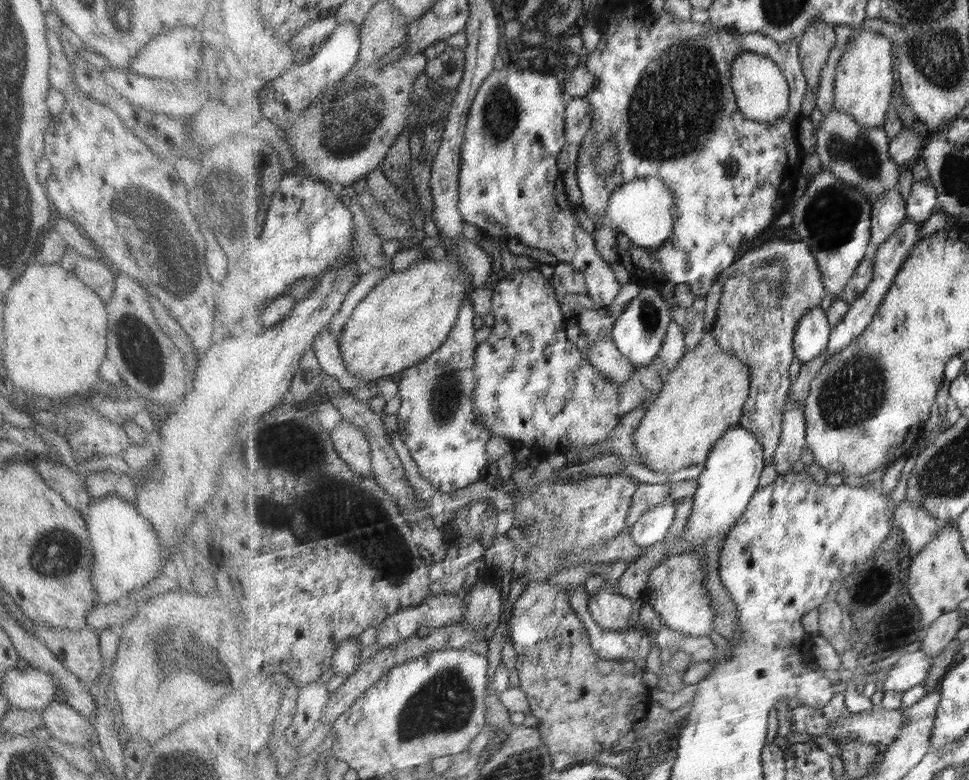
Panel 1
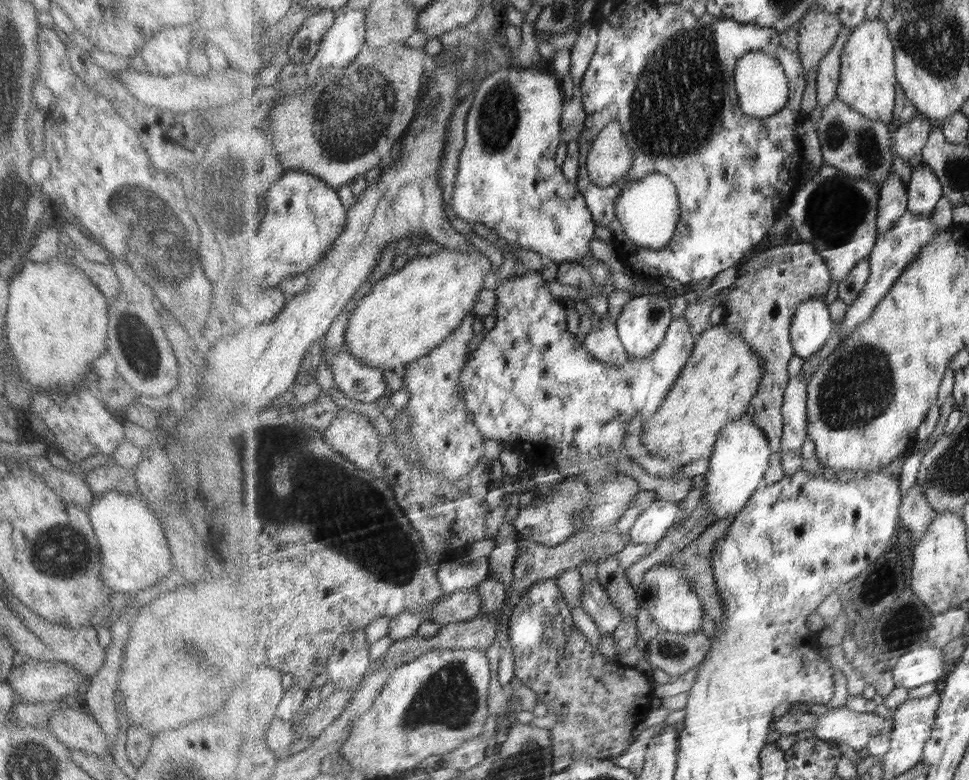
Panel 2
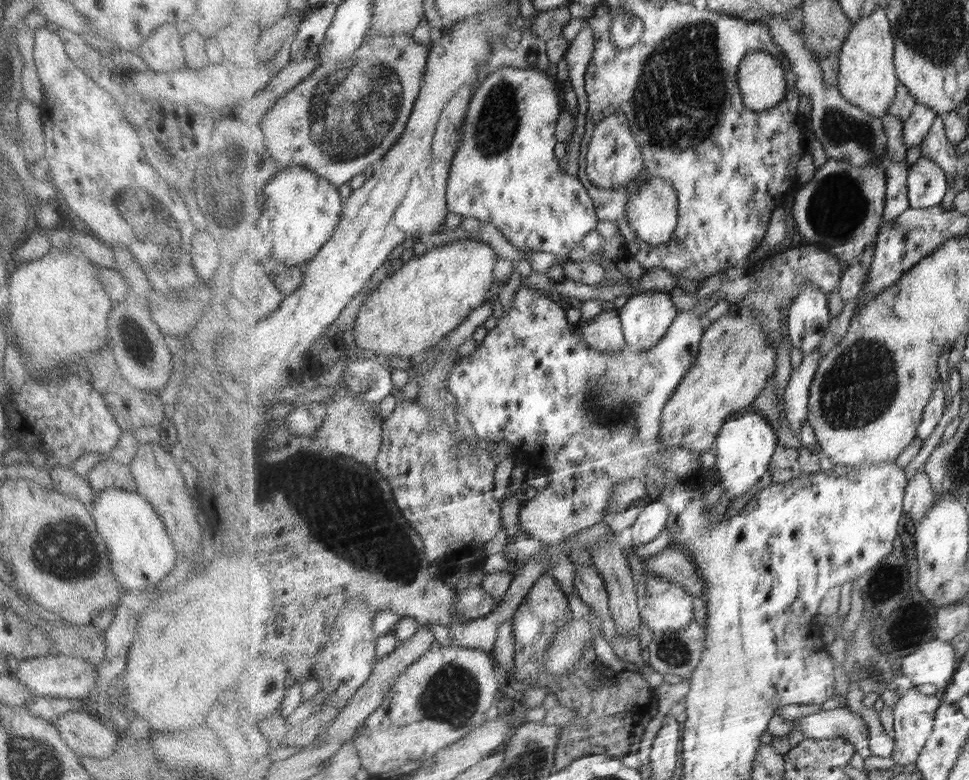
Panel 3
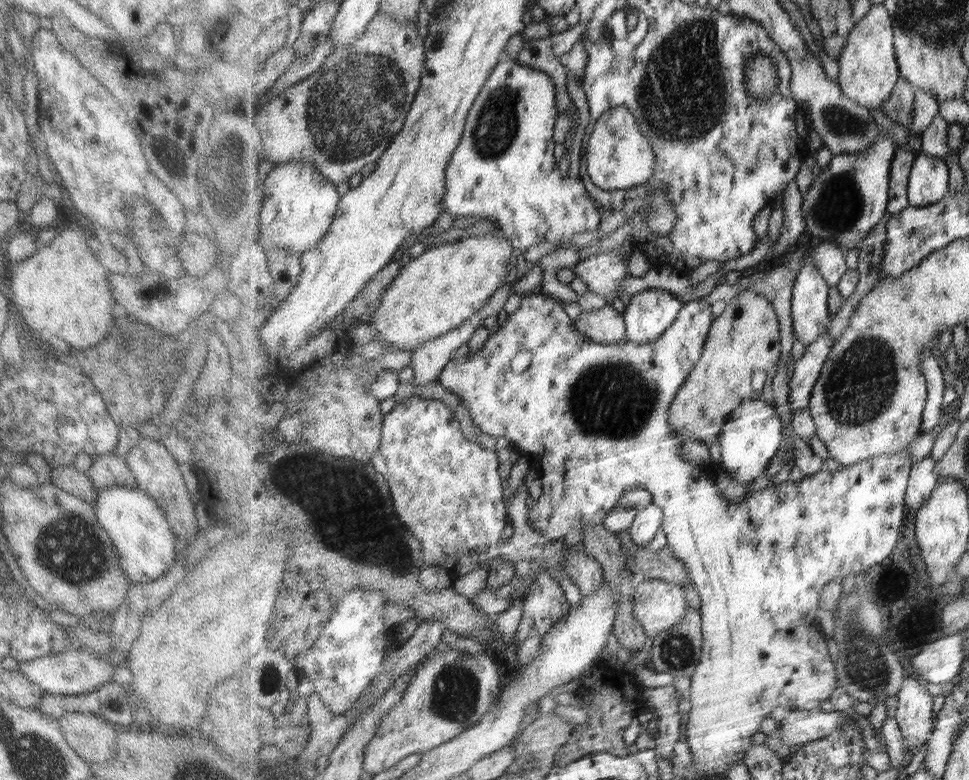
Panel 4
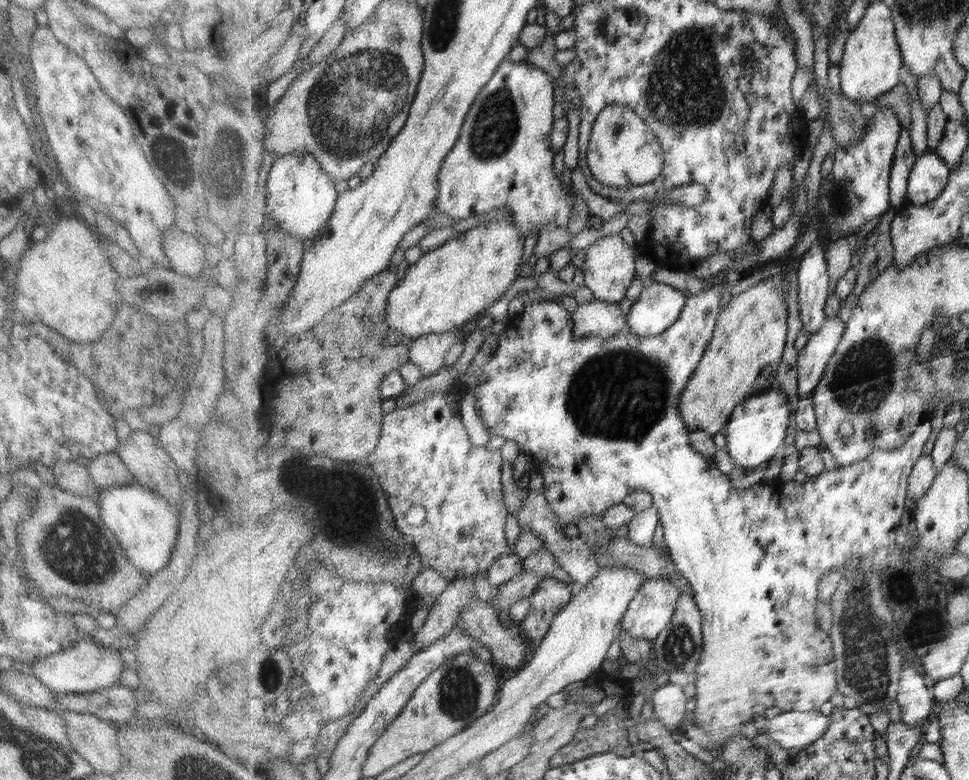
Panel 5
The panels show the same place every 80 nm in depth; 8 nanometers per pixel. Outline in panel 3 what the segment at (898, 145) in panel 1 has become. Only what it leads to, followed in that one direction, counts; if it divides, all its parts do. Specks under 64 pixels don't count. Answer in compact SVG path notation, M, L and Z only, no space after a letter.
M918 104L913 109L911 116L903 122L902 138L907 148L922 146L937 117L938 114L934 111L934 108L926 104Z

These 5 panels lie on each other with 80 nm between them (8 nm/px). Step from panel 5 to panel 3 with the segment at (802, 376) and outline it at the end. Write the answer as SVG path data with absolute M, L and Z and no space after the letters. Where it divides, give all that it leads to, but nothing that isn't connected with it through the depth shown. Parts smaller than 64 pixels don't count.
M819 350L805 355L803 364L792 372L790 383L782 396L785 417L792 432L799 437L809 417L810 388L822 360L823 355Z

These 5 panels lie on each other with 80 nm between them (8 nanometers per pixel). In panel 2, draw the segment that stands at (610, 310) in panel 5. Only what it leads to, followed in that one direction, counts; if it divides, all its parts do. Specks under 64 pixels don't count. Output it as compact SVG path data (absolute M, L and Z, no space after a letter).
M606 318L599 326L591 327L590 332L583 338L585 349L609 366L622 366L630 359L619 339L616 323Z

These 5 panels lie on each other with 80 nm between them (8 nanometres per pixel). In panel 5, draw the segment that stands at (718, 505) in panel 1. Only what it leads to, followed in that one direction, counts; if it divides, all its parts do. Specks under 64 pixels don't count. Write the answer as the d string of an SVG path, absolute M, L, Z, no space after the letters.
M773 385L767 391L745 399L735 408L734 415L723 432L726 437L725 445L730 449L730 455L737 466L743 466L744 470L748 471L759 468L761 464L766 465L788 441L791 435L787 430L791 410L786 398L778 385Z

